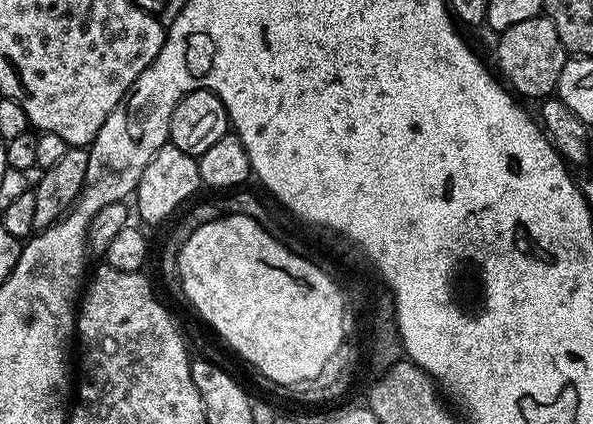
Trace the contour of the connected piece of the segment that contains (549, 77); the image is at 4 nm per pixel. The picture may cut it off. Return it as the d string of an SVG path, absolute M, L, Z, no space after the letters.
M539 16L532 20L523 20L521 24L512 24L512 28L501 31L497 38L496 70L515 95L523 99L541 100L551 97L557 91L560 72L568 61L568 55L560 40L560 32L556 32L556 24L552 24L550 18Z

